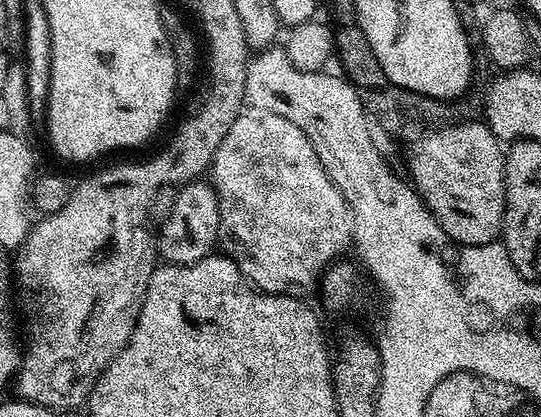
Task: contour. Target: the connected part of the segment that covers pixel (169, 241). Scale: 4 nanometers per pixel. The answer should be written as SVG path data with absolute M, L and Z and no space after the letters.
M207 182L184 184L175 193L173 210L157 232L157 252L168 264L195 264L216 251L219 231L219 196Z

